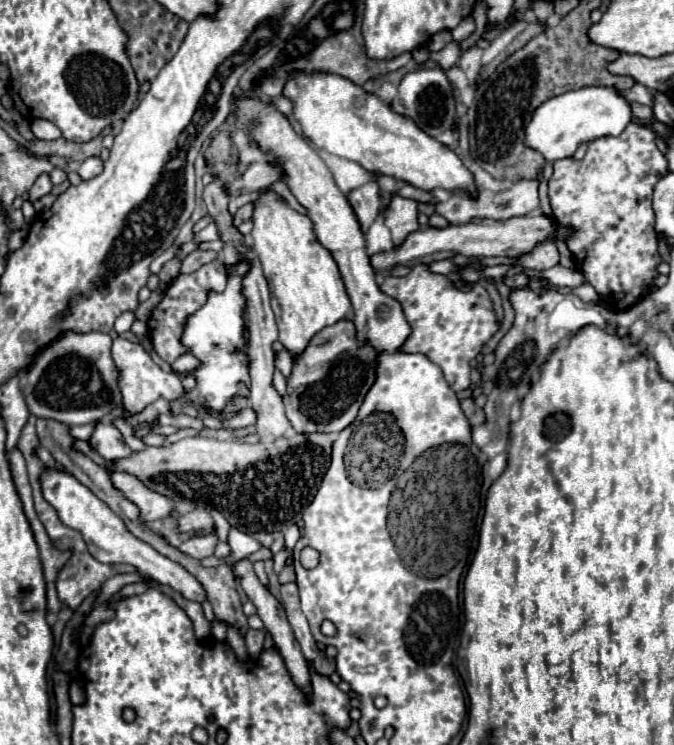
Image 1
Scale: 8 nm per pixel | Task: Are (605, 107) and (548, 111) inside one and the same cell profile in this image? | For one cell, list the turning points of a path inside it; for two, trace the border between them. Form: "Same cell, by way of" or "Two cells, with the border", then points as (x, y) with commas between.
Same cell, by way of (576, 116)

